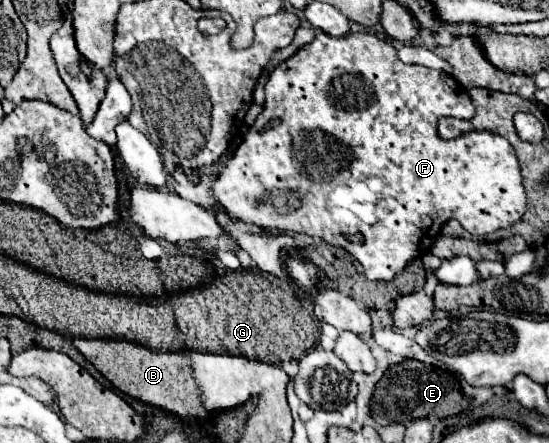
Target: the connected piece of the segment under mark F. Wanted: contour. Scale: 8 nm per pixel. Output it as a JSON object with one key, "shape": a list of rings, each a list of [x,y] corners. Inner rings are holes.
{"shape":[[[318,31],[316,33],[316,39],[312,41],[312,43],[308,43],[308,45],[304,45],[298,53],[294,53],[290,59],[286,59],[286,61],[282,61],[274,71],[272,71],[272,75],[270,75],[270,79],[268,79],[268,83],[266,83],[266,87],[264,87],[264,91],[266,91],[266,103],[264,103],[264,109],[262,109],[262,113],[258,115],[258,119],[256,119],[256,123],[250,127],[250,131],[248,131],[248,135],[246,135],[246,139],[240,143],[240,147],[236,149],[236,153],[232,155],[232,159],[226,163],[226,167],[224,167],[224,171],[218,175],[218,181],[216,181],[216,185],[214,185],[214,195],[216,195],[216,199],[218,199],[218,203],[230,213],[230,215],[234,215],[236,219],[240,219],[240,221],[244,221],[244,223],[254,223],[254,225],[258,225],[258,227],[264,227],[264,229],[272,229],[272,231],[296,231],[296,233],[306,233],[306,235],[312,235],[312,237],[320,237],[320,239],[324,239],[326,243],[330,243],[330,245],[338,245],[338,247],[342,247],[342,249],[346,249],[354,259],[358,259],[360,261],[360,265],[364,267],[364,271],[366,271],[366,277],[368,279],[380,279],[380,281],[392,281],[394,279],[394,275],[396,273],[402,273],[404,271],[404,267],[406,267],[406,263],[410,261],[410,259],[414,259],[414,257],[422,257],[422,255],[426,255],[430,249],[432,249],[432,243],[434,243],[434,239],[438,237],[438,233],[440,233],[440,229],[442,229],[442,225],[448,221],[448,219],[456,219],[468,233],[472,233],[472,235],[478,235],[478,237],[482,237],[482,235],[490,235],[490,233],[494,233],[494,231],[498,231],[498,229],[504,229],[504,227],[512,227],[512,223],[516,223],[522,215],[524,215],[524,211],[526,211],[526,193],[524,193],[524,189],[522,189],[522,177],[520,177],[520,167],[518,167],[518,161],[516,161],[516,153],[514,153],[514,149],[512,149],[512,145],[504,139],[504,137],[500,137],[500,135],[494,135],[494,133],[488,133],[488,131],[472,131],[472,133],[464,133],[464,135],[460,135],[458,139],[450,139],[450,141],[444,141],[444,139],[440,139],[438,137],[438,133],[436,133],[436,125],[438,125],[438,119],[440,117],[456,117],[456,119],[464,119],[464,121],[468,121],[470,117],[474,117],[474,105],[472,105],[472,101],[470,101],[470,97],[468,97],[468,93],[466,93],[466,89],[452,77],[452,75],[448,75],[448,73],[444,73],[444,71],[436,71],[436,69],[428,69],[428,67],[420,67],[420,65],[406,65],[406,63],[402,63],[400,59],[398,59],[398,55],[396,55],[396,49],[394,49],[394,45],[392,43],[388,43],[388,41],[384,41],[384,39],[378,39],[376,35],[370,35],[370,33],[348,33],[348,35],[342,35],[342,37],[330,37],[330,35],[326,35],[326,33],[322,33],[322,31]],[[298,129],[304,129],[304,131],[300,131],[300,133],[308,133],[308,137],[310,137],[310,131],[314,131],[316,135],[312,137],[312,139],[308,139],[306,137],[306,141],[304,141],[304,145],[302,145],[302,149],[306,151],[302,157],[298,155],[294,155],[294,141],[292,141],[292,135],[294,137],[298,137],[300,133],[298,133]],[[318,131],[326,131],[326,133],[330,133],[330,135],[334,135],[334,139],[338,141],[338,145],[334,147],[334,141],[332,143],[328,143],[328,151],[324,149],[326,145],[322,143],[322,139],[320,139],[320,135],[318,135]]]}

